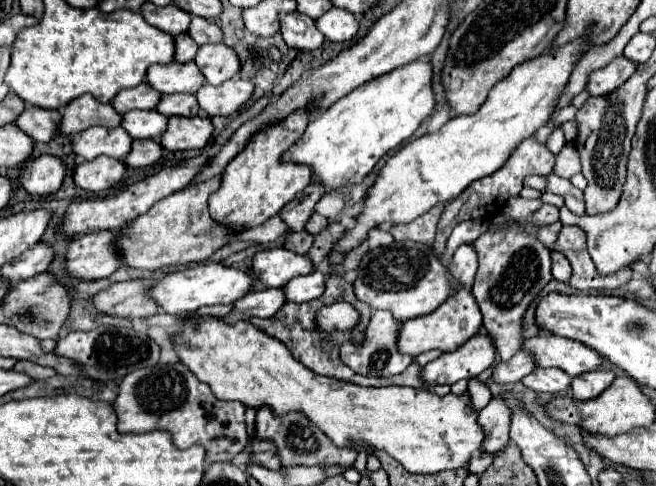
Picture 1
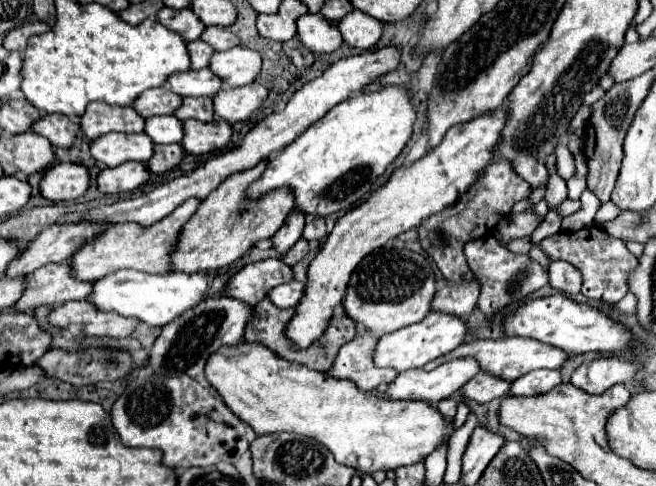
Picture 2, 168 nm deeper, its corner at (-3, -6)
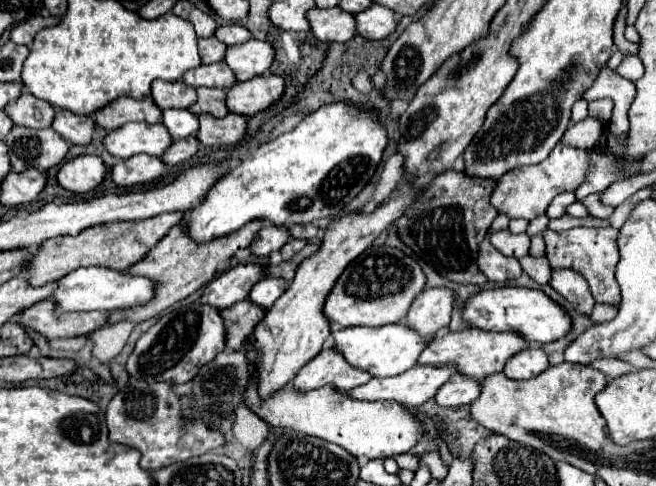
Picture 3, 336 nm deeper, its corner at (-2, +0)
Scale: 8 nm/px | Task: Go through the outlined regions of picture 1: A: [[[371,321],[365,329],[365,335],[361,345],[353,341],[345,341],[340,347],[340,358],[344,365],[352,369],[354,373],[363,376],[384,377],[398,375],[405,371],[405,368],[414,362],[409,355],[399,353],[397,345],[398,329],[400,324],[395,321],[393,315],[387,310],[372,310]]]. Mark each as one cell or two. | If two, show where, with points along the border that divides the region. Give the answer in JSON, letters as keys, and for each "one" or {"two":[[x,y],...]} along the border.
{"A":"one"}

